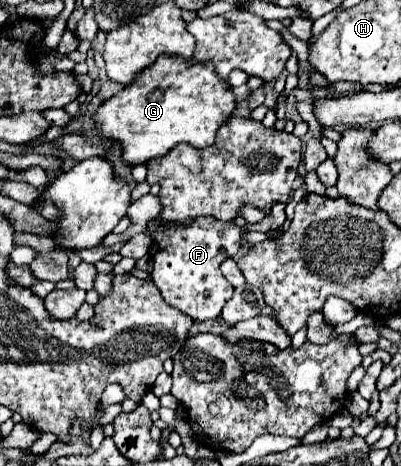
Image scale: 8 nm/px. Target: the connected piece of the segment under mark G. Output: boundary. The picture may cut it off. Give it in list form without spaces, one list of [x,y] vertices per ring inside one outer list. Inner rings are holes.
[[[163,55],[153,67],[147,67],[141,75],[137,75],[137,83],[133,83],[133,87],[125,87],[121,93],[111,97],[97,109],[95,125],[103,137],[109,137],[123,145],[123,161],[127,165],[139,165],[147,163],[153,157],[167,155],[179,143],[189,143],[197,149],[209,147],[215,139],[217,129],[233,115],[235,107],[237,99],[231,91],[231,85],[215,73],[213,65],[199,63],[195,59],[177,59]]]

